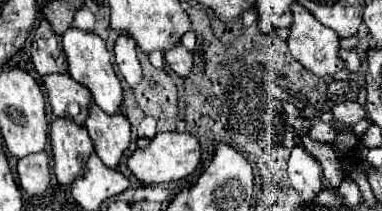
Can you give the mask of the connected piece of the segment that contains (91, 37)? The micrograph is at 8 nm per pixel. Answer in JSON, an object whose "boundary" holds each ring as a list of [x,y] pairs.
{"boundary":[[[69,28],[63,34],[63,48],[65,48],[71,78],[75,78],[85,88],[89,88],[95,104],[101,110],[105,110],[107,114],[117,114],[121,110],[121,104],[123,104],[123,88],[121,88],[121,82],[119,82],[113,66],[111,66],[105,42],[97,34],[83,32],[79,28]]]}

